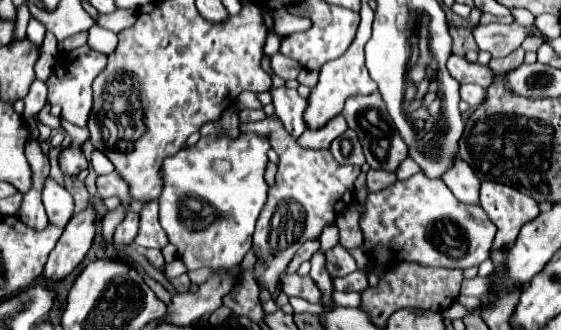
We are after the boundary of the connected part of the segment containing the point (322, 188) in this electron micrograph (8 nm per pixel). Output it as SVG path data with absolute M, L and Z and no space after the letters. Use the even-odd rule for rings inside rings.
M275 116L255 124L241 124L239 130L269 134L271 148L279 154L275 186L269 188L269 198L257 220L251 248L257 256L255 280L269 292L275 292L281 274L287 270L291 258L303 246L303 242L319 236L323 226L335 222L337 216L353 202L353 184L361 174L361 166L341 166L333 160L329 150L303 150L295 138L285 132L281 120Z

